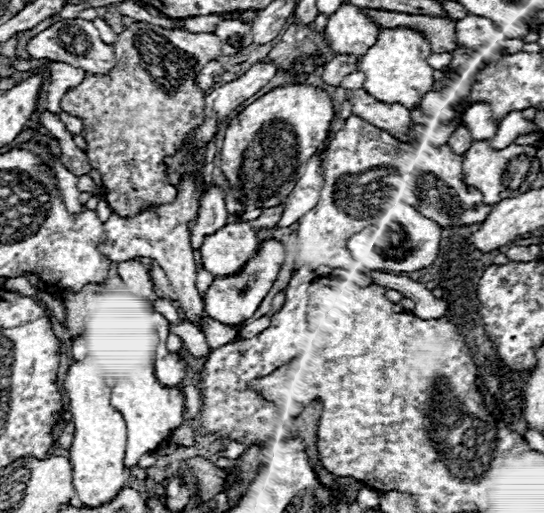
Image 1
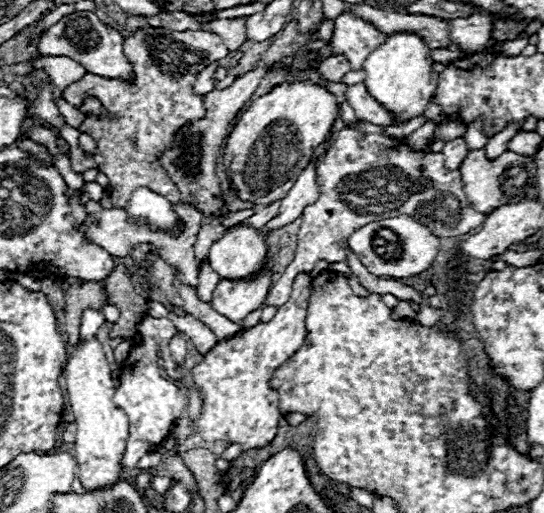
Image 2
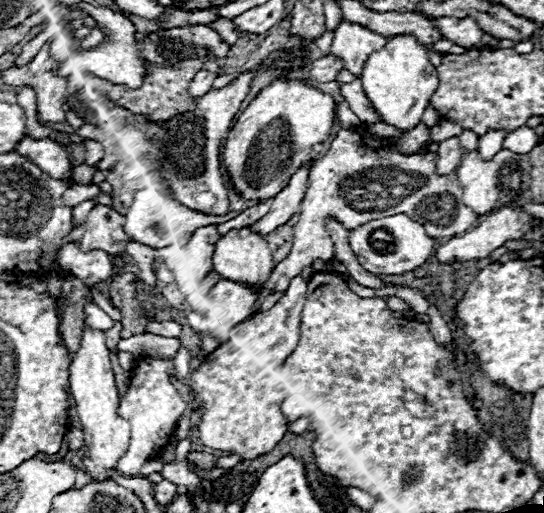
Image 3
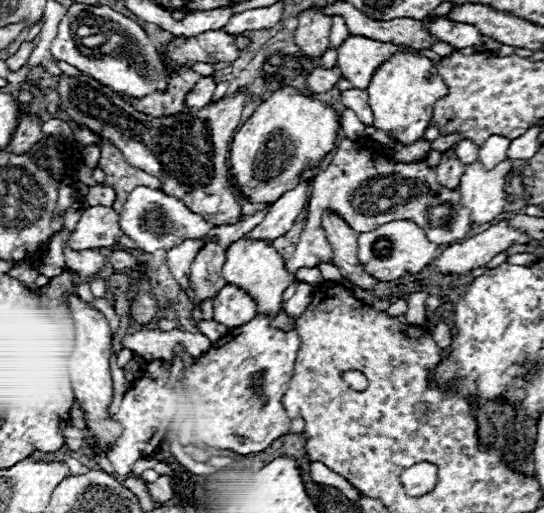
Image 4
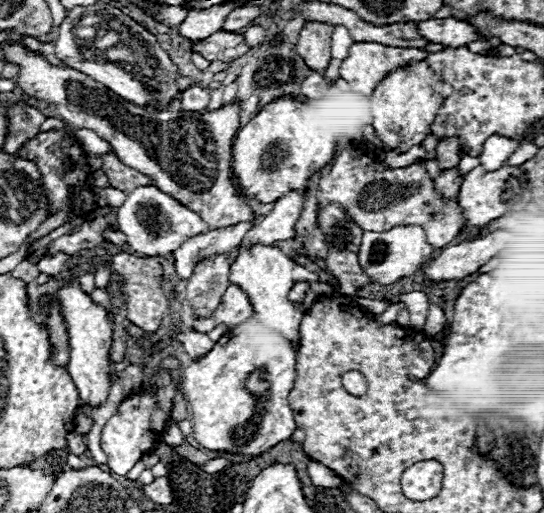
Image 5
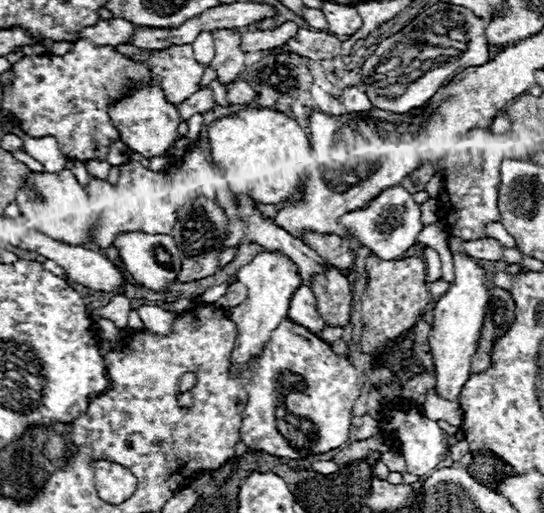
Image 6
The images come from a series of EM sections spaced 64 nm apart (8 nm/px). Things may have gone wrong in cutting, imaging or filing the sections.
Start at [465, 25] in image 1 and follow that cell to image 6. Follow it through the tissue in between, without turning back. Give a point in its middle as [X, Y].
[114, 32]

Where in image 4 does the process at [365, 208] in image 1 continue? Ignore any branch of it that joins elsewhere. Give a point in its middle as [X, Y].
[368, 191]

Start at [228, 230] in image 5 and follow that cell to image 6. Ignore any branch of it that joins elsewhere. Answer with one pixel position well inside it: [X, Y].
[335, 252]

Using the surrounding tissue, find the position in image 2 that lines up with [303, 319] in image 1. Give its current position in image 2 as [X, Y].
[305, 315]

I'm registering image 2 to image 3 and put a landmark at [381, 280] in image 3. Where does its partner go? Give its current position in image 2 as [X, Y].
[384, 284]

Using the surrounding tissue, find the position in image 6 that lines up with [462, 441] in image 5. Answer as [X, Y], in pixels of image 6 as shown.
[77, 442]

